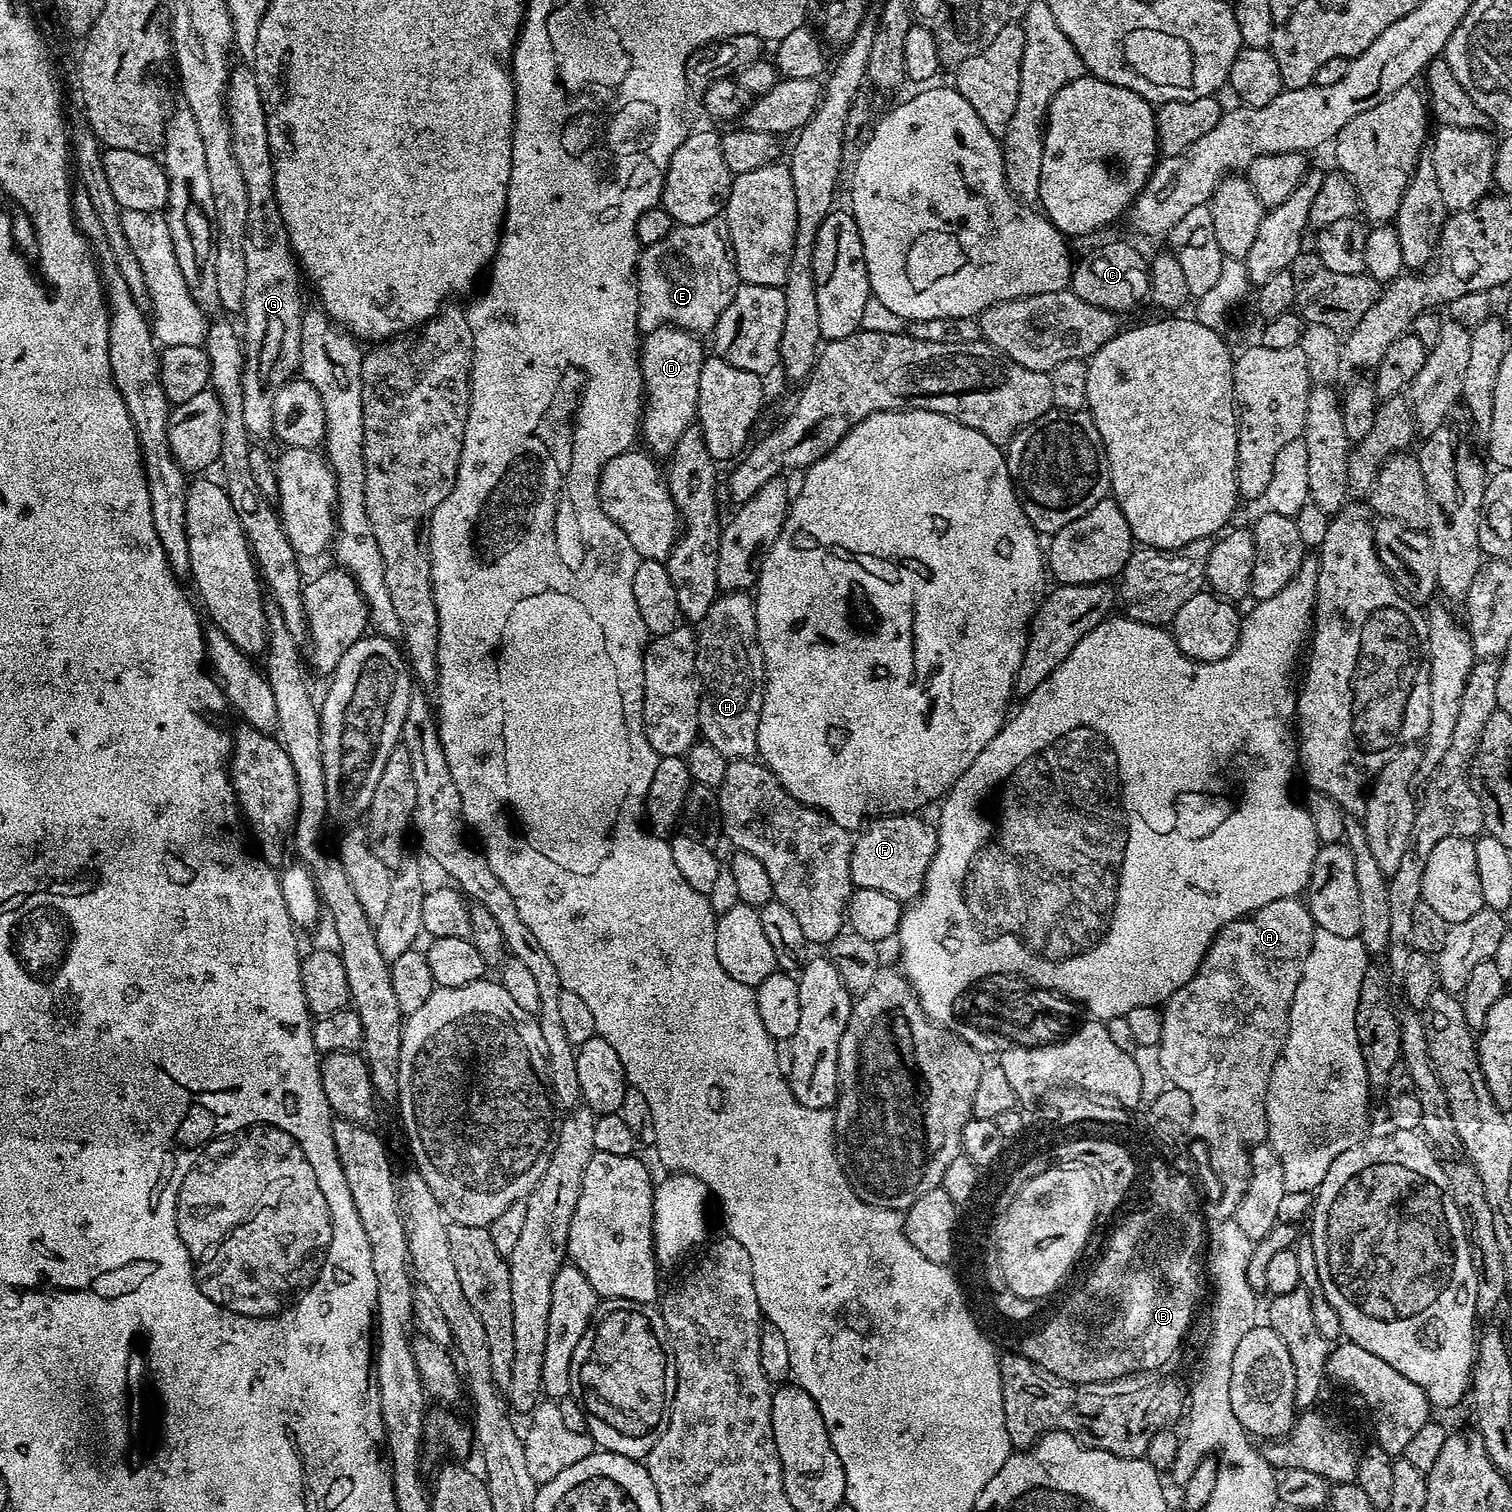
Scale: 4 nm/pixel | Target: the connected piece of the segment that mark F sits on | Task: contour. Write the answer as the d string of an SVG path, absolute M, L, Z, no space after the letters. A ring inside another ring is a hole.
M920 814L878 816L859 829L850 854L850 878L856 888L882 890L882 894L890 894L901 902L911 902L919 896L936 853L935 827L922 817Z

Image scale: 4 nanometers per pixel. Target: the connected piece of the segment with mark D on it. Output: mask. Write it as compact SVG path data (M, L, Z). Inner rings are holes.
M659 328L647 333L638 344L640 374L644 379L644 411L640 413L640 431L643 447L653 457L672 455L678 438L693 427L698 402L698 378L706 359L700 345L701 337L681 328Z

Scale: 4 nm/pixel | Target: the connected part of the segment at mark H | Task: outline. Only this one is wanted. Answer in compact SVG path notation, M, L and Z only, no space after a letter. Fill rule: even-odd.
M734 592L717 595L706 610L706 618L699 621L696 632L696 671L700 674L700 736L729 760L746 760L757 755L758 718L764 701L764 659L756 633L756 605L751 595Z

